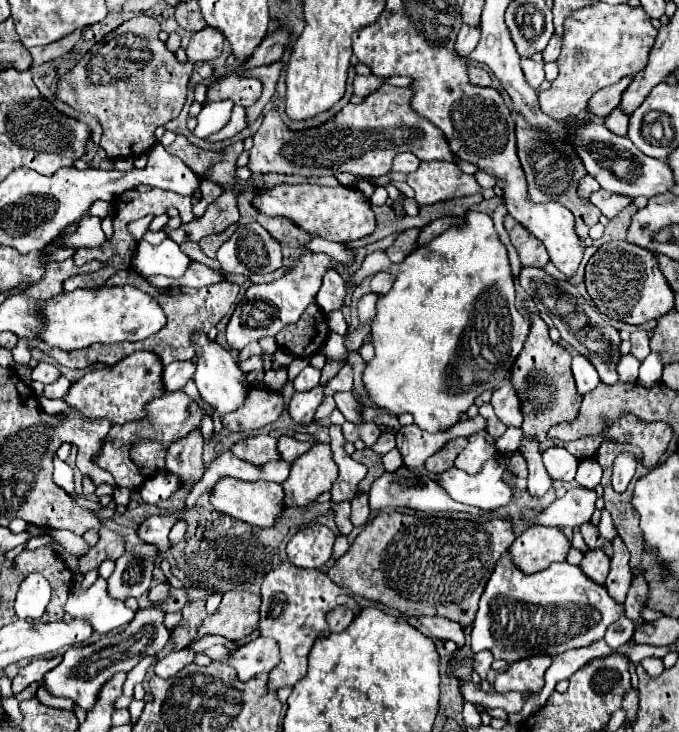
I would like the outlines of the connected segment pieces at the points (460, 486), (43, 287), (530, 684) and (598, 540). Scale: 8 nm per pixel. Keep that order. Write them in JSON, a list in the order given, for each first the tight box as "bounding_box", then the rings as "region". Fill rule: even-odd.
[{"bounding_box":[441,457,513,509],"region":[[[491,457],[477,475],[467,475],[453,467],[441,473],[441,487],[465,505],[499,509],[513,501],[513,489],[503,483],[503,459]]]},{"bounding_box":[23,259,77,301],"region":[[[73,259],[59,261],[59,265],[53,265],[53,269],[45,269],[41,281],[31,285],[23,293],[35,301],[47,301],[47,299],[61,295],[63,283],[75,275],[77,275],[77,265],[73,263]]]},{"bounding_box":[493,655,551,695],"region":[[[535,655],[515,661],[507,671],[501,671],[497,675],[493,683],[495,691],[519,691],[523,695],[539,693],[543,687],[543,673],[549,669],[551,661],[551,655]]]},{"bounding_box":[581,523,613,557],"region":[[[583,523],[581,525],[581,533],[583,533],[583,539],[585,539],[585,543],[587,543],[589,549],[597,549],[599,547],[599,549],[603,549],[611,557],[611,551],[613,551],[611,549],[611,541],[603,539],[593,523]]]}]

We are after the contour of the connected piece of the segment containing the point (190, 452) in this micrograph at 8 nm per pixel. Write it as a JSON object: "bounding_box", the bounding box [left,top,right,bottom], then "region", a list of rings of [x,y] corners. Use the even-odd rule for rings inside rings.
{"bounding_box":[167,429,205,491],"region":[[[193,429],[189,435],[175,439],[169,445],[167,471],[181,479],[181,485],[185,491],[191,491],[205,473],[205,467],[201,461],[203,443],[205,441],[201,435],[201,429]]]}

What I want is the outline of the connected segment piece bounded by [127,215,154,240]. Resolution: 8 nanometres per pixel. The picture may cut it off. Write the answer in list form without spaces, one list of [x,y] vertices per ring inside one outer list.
[[[147,215],[139,220],[130,222],[127,225],[129,232],[138,240],[141,240],[147,232],[150,222],[153,220],[153,215]]]

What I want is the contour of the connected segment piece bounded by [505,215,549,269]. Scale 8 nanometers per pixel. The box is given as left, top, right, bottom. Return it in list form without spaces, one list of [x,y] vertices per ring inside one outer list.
[[[511,215],[505,217],[505,229],[509,231],[511,243],[517,249],[523,267],[543,269],[549,263],[549,255],[547,255],[545,245],[537,237],[533,237],[523,225],[519,225]]]

